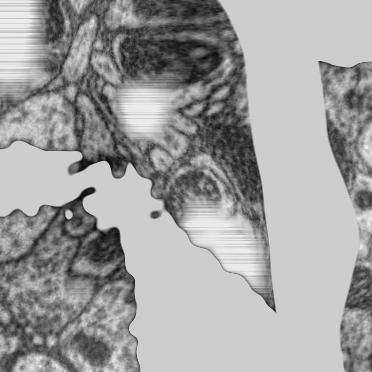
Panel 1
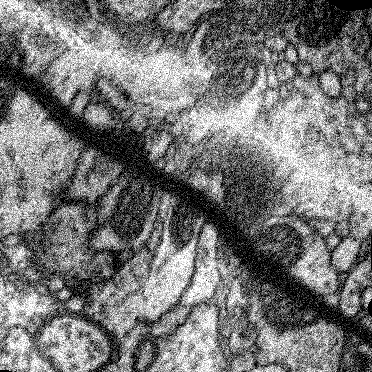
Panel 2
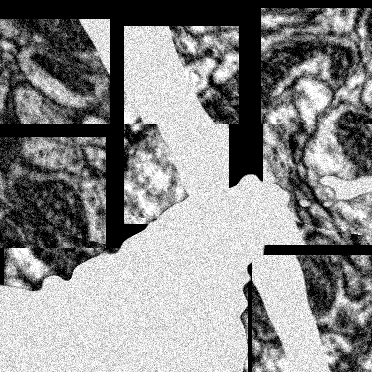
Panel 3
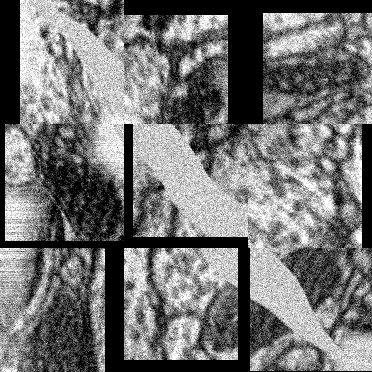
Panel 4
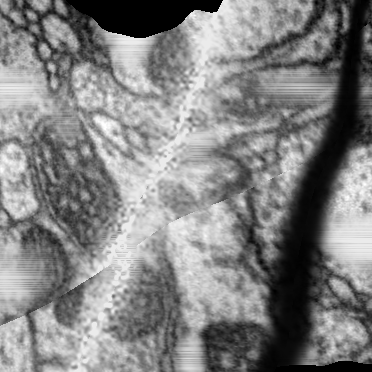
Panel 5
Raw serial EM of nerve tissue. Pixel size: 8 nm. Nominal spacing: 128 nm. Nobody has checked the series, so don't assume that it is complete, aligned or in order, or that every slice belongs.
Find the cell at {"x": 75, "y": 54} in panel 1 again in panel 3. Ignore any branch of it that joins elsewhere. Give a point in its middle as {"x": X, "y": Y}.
{"x": 313, "y": 100}

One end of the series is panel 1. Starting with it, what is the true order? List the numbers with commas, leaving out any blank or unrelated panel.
1, 2, 3, 4, 5

